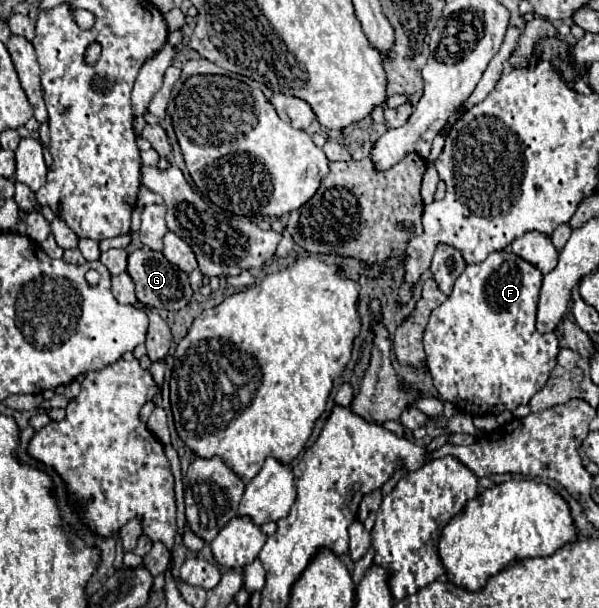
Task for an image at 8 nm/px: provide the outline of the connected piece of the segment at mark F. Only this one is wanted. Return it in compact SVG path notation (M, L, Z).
M507 249L493 251L483 263L467 265L455 281L451 295L433 309L423 335L427 367L441 397L451 401L461 413L471 415L471 405L481 405L481 409L489 407L491 411L515 411L519 405L527 405L547 383L549 373L557 365L559 341L555 333L539 333L535 329L541 279L543 273L515 253Z

